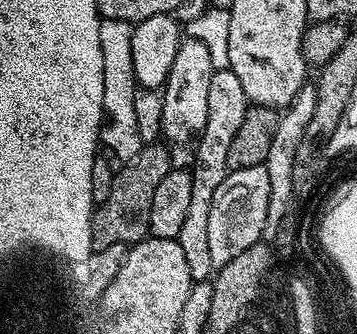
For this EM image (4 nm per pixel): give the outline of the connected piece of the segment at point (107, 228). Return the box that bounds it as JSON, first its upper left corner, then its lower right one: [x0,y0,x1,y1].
[91,144,171,251]

